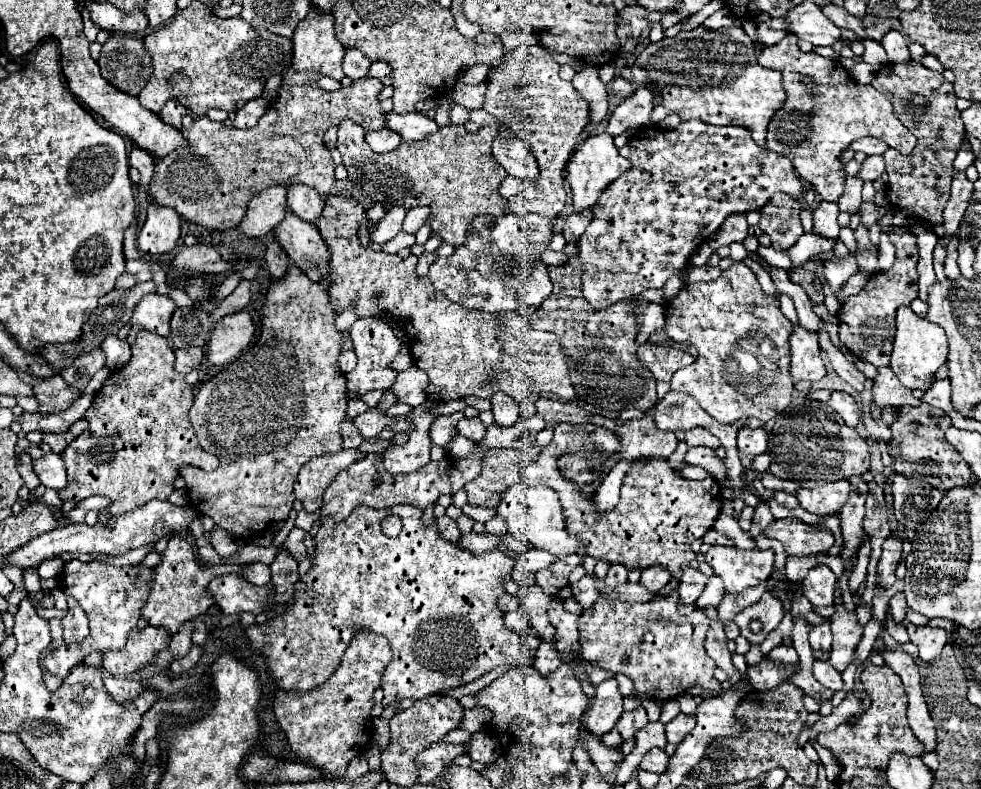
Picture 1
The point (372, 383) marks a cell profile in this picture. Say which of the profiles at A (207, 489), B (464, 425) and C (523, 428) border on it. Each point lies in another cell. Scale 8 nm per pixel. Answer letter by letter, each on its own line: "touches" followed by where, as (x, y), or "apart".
A: touches (345, 382)
B: apart
C: apart

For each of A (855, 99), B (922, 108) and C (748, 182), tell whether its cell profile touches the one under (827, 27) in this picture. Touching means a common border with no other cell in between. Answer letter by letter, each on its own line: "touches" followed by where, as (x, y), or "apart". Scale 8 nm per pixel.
A: touches (794, 36)
B: apart
C: apart

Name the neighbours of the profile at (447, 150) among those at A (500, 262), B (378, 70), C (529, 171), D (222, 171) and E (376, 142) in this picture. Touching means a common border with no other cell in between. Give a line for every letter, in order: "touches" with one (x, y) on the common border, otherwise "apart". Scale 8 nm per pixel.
A: touches (472, 221)
B: apart
C: touches (494, 155)
D: touches (354, 122)
E: touches (375, 150)

